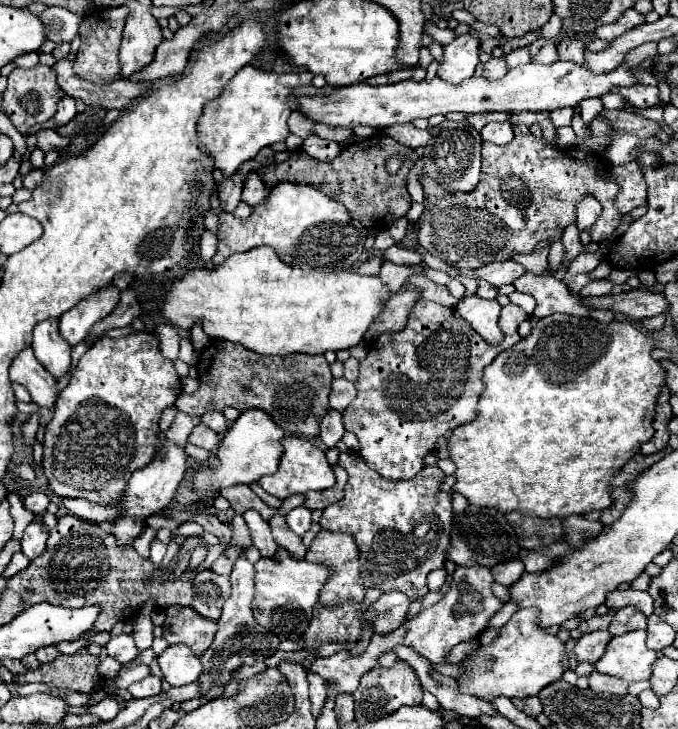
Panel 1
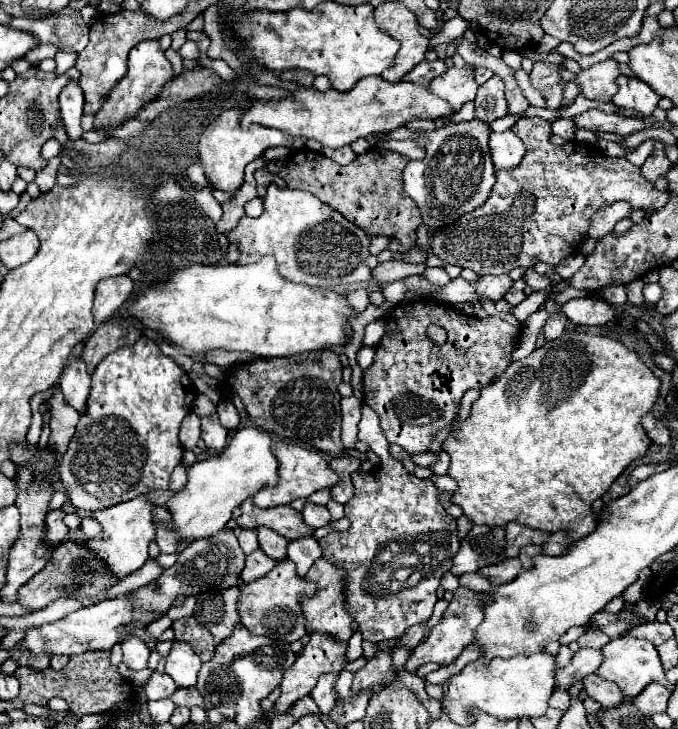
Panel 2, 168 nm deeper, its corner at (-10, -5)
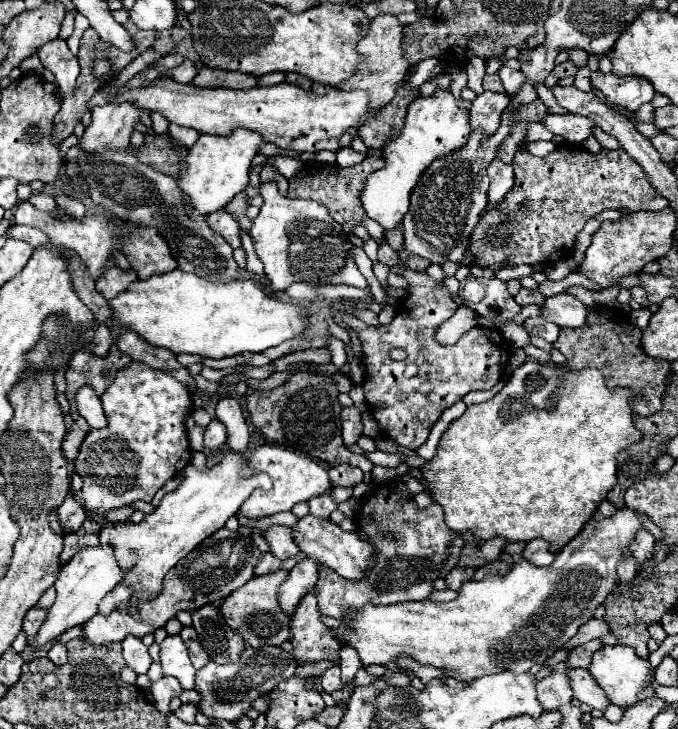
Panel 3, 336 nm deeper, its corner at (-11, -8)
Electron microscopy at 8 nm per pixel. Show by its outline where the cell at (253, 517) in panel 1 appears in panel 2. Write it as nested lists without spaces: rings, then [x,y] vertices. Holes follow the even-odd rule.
[[[261,525],[261,527],[257,529],[257,533],[259,533],[261,551],[263,551],[267,557],[271,557],[271,559],[275,559],[275,561],[285,559],[287,543],[289,543],[285,537],[281,537],[279,533],[275,533],[273,529],[269,529],[269,527],[265,527],[265,525]]]

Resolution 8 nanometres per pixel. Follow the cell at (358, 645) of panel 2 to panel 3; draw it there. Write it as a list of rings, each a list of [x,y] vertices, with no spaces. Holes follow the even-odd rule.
[[[344,646],[340,650],[340,668],[342,668],[342,688],[346,684],[350,684],[356,676],[356,672],[360,670],[360,658],[358,658],[358,652],[350,646]]]

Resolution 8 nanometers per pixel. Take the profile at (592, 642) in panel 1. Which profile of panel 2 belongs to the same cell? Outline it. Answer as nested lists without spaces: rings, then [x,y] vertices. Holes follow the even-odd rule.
[[[579,649],[573,657],[573,661],[565,669],[557,669],[557,687],[571,687],[575,681],[585,679],[587,675],[595,673],[599,665],[603,663],[603,651],[601,649]]]

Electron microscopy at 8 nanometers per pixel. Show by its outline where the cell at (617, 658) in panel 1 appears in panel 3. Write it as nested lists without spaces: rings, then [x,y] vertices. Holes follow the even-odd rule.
[[[602,646],[598,652],[594,652],[592,662],[588,666],[588,672],[592,674],[592,678],[598,682],[598,686],[606,692],[608,700],[612,704],[618,706],[632,706],[636,704],[638,692],[642,692],[644,684],[650,680],[648,672],[650,672],[650,662],[636,656],[636,652],[630,646]]]

